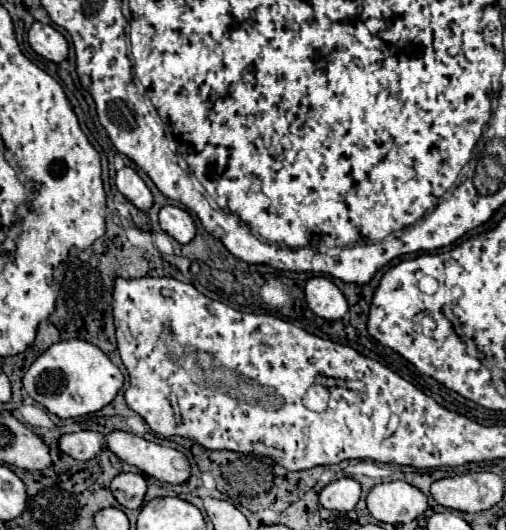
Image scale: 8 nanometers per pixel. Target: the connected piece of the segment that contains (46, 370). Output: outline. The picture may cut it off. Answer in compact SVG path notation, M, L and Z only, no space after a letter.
M63 340L45 350L25 372L27 394L59 418L77 418L107 406L123 386L123 372L93 344L85 340Z

